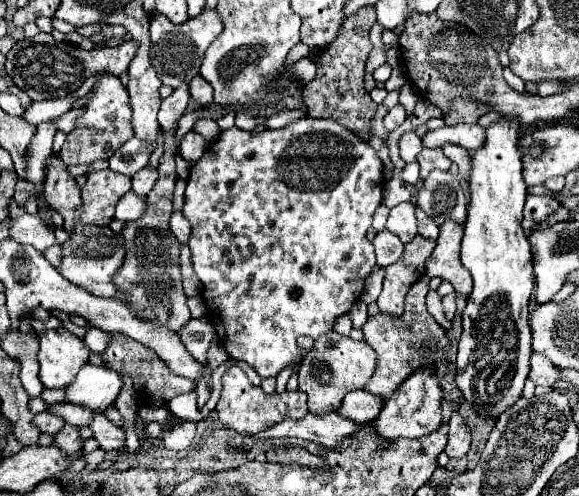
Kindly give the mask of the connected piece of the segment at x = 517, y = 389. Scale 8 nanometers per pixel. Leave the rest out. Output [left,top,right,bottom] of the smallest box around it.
[455,117,533,417]

